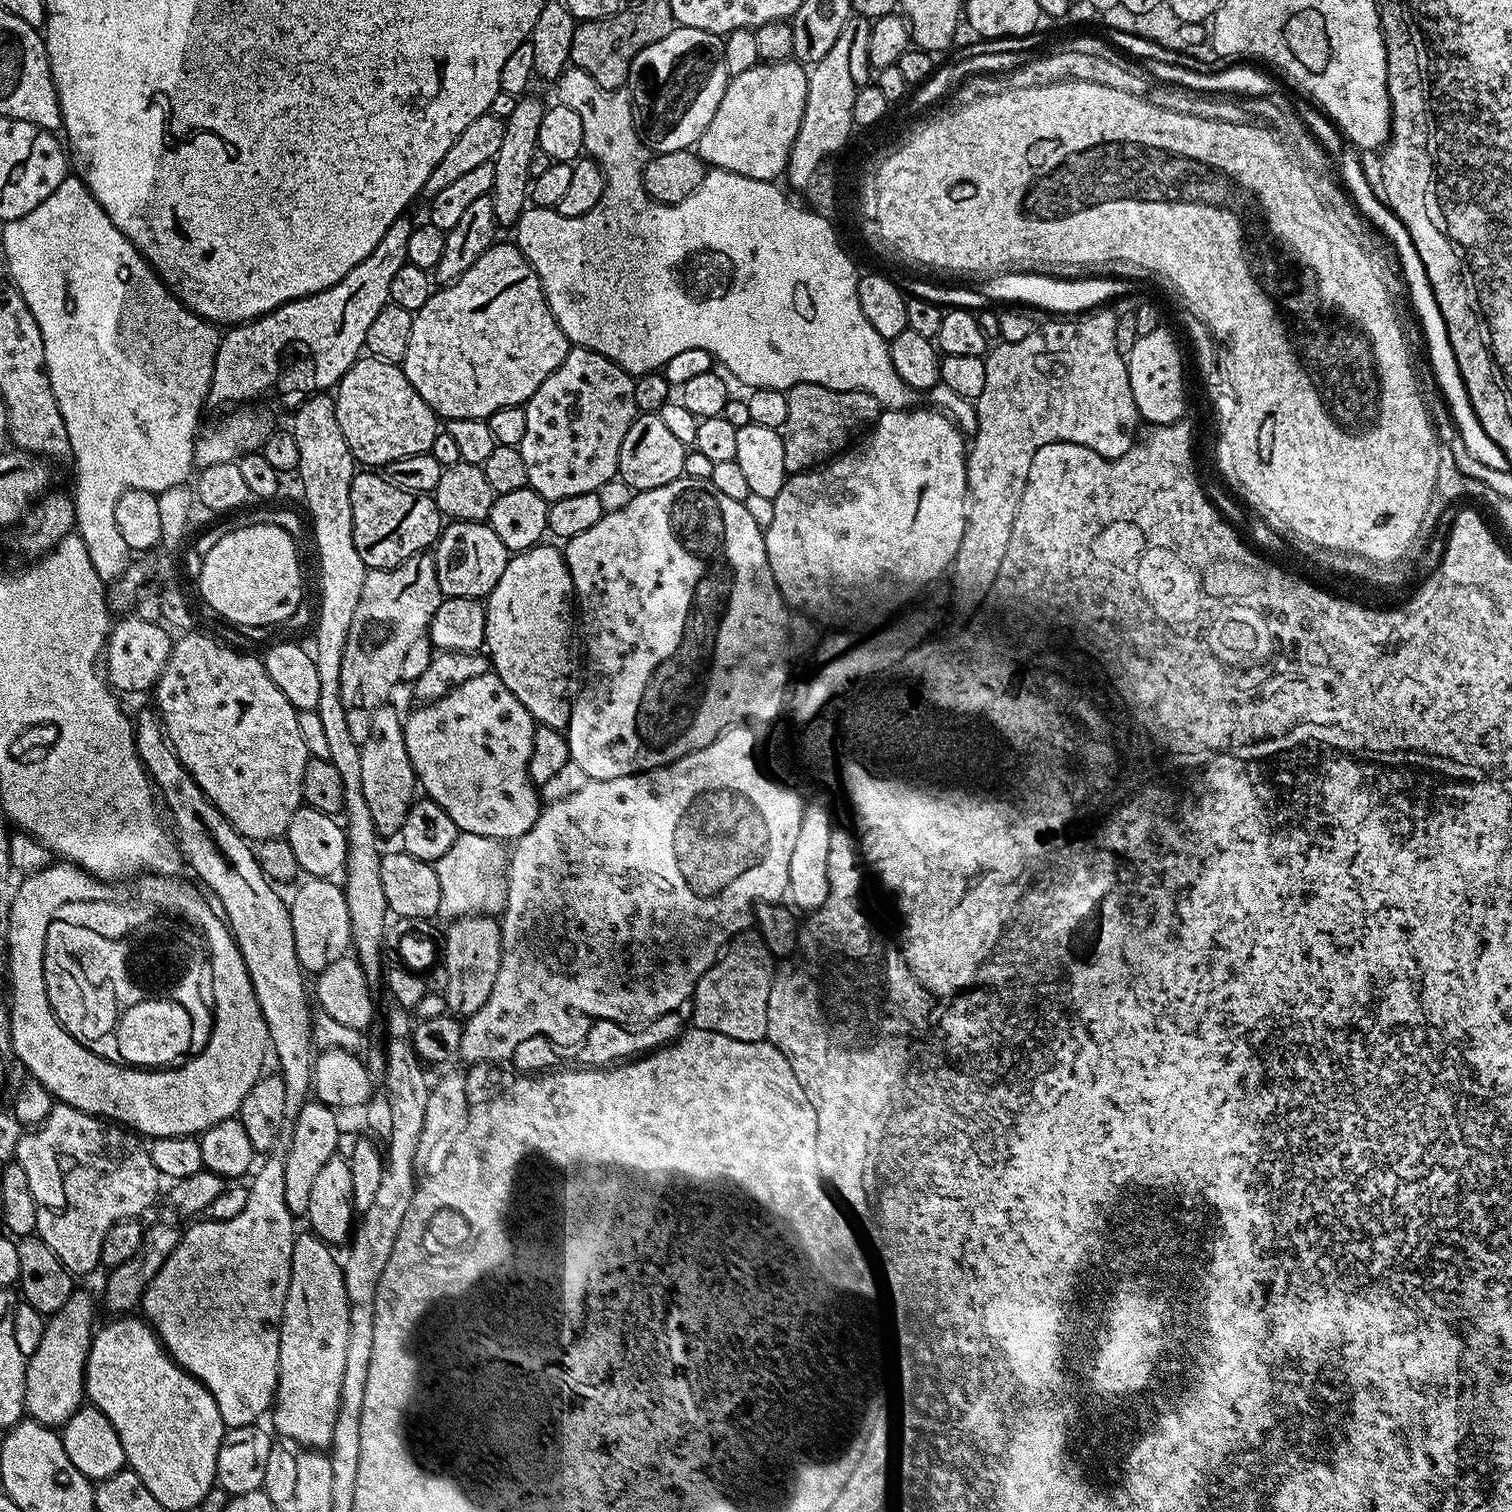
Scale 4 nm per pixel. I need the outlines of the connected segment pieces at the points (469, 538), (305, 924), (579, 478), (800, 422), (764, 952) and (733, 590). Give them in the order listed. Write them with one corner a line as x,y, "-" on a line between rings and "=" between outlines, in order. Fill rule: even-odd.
453,520
443,525
440,538
434,545
434,555
441,597
471,600
490,595
494,586
498,586
498,578
502,578
502,570
506,570
510,559
508,548
502,546
502,538
494,534
488,523
465,520
=
308,878
305,881
297,890
296,897
290,900
294,950
305,973
319,974
330,966
330,962
338,962
338,958
349,955
352,942
350,910
346,906
344,889
335,879
=
569,347
562,366
550,373
546,382
542,382
528,403
523,405
526,434
522,434
518,447
522,462
526,462
528,487
542,494
544,500
551,502
574,498
574,494
598,492
608,480
617,479
616,467
618,454
622,450
622,438
626,438
626,430
630,430
638,415
634,402
636,381
633,373
628,373
622,365
589,348
=
795,384
787,389
786,395
786,422
780,437
786,450
786,470
789,474
809,471
817,467
818,462
845,451
861,433
871,429
882,411
878,398
869,392
843,392
817,384
=
758,934
741,935
723,949
716,963
697,982
690,1001
691,1027
710,1030
738,1042
761,1043
768,1035
768,1003
774,957
=
681,478
670,482
666,486
658,486
654,490
635,493
632,500
626,503
626,506
622,506
621,509
614,510
613,512
605,512
604,516
598,522
594,522
594,526
590,526
590,530
582,530
582,534
578,534
573,540
567,541
563,545
564,560
568,563
570,578
572,579
574,604
578,609
578,628
582,633
582,652
586,657
586,663
582,668
582,683
579,685
578,691
572,701
572,709
570,710
570,718
568,719
566,729
566,735
568,737
568,759
578,762
578,766
582,766
582,770
586,770
586,774
590,780
609,780
610,778
622,778
623,776
637,776
639,772
649,772
655,768
661,768
667,764
674,763
675,760
681,760
686,754
690,754
710,742
714,742
726,728
740,726
745,722
751,722
756,726
768,724
771,720
779,718
780,711
782,713
785,711
786,697
790,691
790,675
788,676
788,660
784,657
784,648
786,652
790,612
785,605
783,596
781,596
778,590
778,586
774,582
774,574
770,570
770,562
766,554
766,546
764,545
764,528
762,527
761,521
759,524
752,517
752,512
747,508
748,506
743,500
735,500
726,494
721,494
719,490
714,490
714,486
709,481

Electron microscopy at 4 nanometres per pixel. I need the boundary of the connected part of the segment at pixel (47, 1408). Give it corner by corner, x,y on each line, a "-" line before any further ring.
88,1288
73,1290
62,1310
45,1319
42,1342
38,1342
38,1350
27,1357
24,1410
31,1419
48,1428
59,1429
85,1403
84,1371
97,1323
96,1304
98,1308
97,1293
95,1296

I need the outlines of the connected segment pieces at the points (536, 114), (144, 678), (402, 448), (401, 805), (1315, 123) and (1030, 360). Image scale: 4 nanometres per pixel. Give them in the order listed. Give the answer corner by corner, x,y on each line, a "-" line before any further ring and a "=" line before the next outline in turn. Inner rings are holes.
525,94
513,103
512,113
504,120
501,149
491,162
494,166
494,182
490,195
496,223
500,226
515,225
530,196
530,160
531,155
537,150
538,126
542,126
546,107
545,101
542,102
538,97
532,95
=
124,616
111,625
104,651
104,676
113,691
134,694
148,691
160,679
160,674
169,660
174,643
171,633
161,623
146,622
137,616
=
360,370
347,372
340,379
334,389
336,417
338,426
342,426
342,438
346,438
346,446
350,446
352,458
357,465
380,470
385,464
395,460
431,453
438,431
436,411
428,404
420,402
417,403
416,412
412,412
413,397
408,396
392,401
378,385
372,384
370,377
363,376
-
404,416
408,416
409,426
416,428
416,440
388,440
388,436
395,434
396,427
403,422
=
392,702
381,704
370,718
370,734
359,741
362,758
362,795
370,806
370,818
374,818
376,831
381,834
399,833
406,822
406,814
418,796
416,771
412,769
410,754
406,750
402,712
=
1311,107
1302,109
1300,116
1304,119
1305,126
1312,131
1313,138
1326,151
1336,155
1334,168
1338,173
1338,180
1344,191
1351,197
1356,211
1361,217
1368,216
1367,223
1373,229
1376,227
1386,239
1392,240
1393,246
1396,247
1396,256
1400,259
1400,268
1404,271
1405,282
1408,283
1408,300
1412,303
1413,310
1416,311
1416,320
1420,323
1420,332
1424,335
1425,346
1428,347
1428,364
1432,367
1437,382
1440,383
1440,392
1444,395
1449,410
1452,411
1452,420
1456,423
1455,431
1462,438
1462,442
1466,442
1466,450
1470,450
1470,454
1474,454
1474,458
1478,458
1478,462
1483,462
1494,470
1509,471
1510,462
1506,458
1506,454
1502,454
1502,450
1496,445
1494,438
1490,438
1490,434
1486,434
1486,430
1482,430
1482,422
1478,422
1478,418
1474,414
1474,406
1470,402
1464,379
1458,370
1458,358
1454,358
1454,350
1450,346
1446,318
1442,318
1442,310
1438,310
1438,298
1434,298
1434,290
1430,286
1426,266
1422,266
1422,258
1418,258
1418,250
1410,238
1410,230
1406,230
1406,226
1402,226
1402,222
1392,213
1391,208
1382,199
1381,193
1377,191
1374,184
1374,189
1372,189
1372,184
1368,181
1368,172
1364,169
1363,162
1360,161
1361,153
1352,146
1344,148
1346,140
1340,129
1320,111
1319,107
=
1096,310
1091,314
1081,315
1079,318
1052,318
1049,324
1042,323
1028,337
1013,344
1000,342
996,348
983,357
986,372
986,382
980,397
974,400
976,406
976,441
971,441
970,447
966,452
968,461
968,525
971,528
1012,528
1014,518
1018,514
1020,499
1024,493
1024,487
1030,474
1030,462
1034,454
1043,444
1053,444
1059,440
1082,444
1107,457
1108,460
1118,458
1126,454
1134,441
1137,439
1138,431
1136,427
1142,424
1140,412
1136,409
1134,394
1130,390
1130,378
1128,377
1128,366
1125,357
1120,356
1118,347
1115,346
1115,324
1117,313

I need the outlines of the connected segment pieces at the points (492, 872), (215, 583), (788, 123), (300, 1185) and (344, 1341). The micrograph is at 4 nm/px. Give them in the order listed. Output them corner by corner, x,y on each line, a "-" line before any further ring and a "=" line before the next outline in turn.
469,832
457,833
453,845
433,863
433,868
438,875
439,908
460,908
460,912
438,910
437,915
444,920
453,920
482,913
491,916
501,913
508,889
509,855
503,841
=
249,522
245,528
233,527
204,556
198,579
201,598
222,619
244,628
283,625
305,599
296,545
297,541
278,525
=
789,58
779,62
761,62
755,64
750,70
746,70
742,74
731,77
726,86
726,94
722,94
722,102
718,102
718,110
714,110
714,118
710,118
710,126
706,126
706,130
702,134
702,138
696,145
694,151
705,165
711,166
713,169
721,172
733,172
739,176
746,178
754,178
755,180
771,180
777,179
776,175
783,173
788,167
788,156
792,153
794,146
794,138
798,134
798,126
802,122
802,114
806,106
806,90
808,89
808,72
805,65
797,62
795,59
=
309,1102
302,1106
298,1122
294,1126
294,1138
290,1150
284,1159
286,1170
286,1206
293,1218
307,1217
310,1206
310,1194
322,1166
337,1155
336,1147
340,1144
340,1124
336,1121
337,1113
319,1102
=
305,1230
292,1241
292,1265
290,1266
290,1282
288,1293
284,1303
284,1317
280,1320
280,1357
278,1358
278,1378
276,1379
276,1398
270,1409
272,1424
284,1435
285,1441
301,1445
313,1450
324,1450
332,1443
334,1434
334,1422
338,1418
338,1406
340,1405
340,1391
342,1390
342,1374
346,1374
346,1345
350,1343
350,1310
346,1298
346,1286
344,1285
344,1270
341,1261
336,1260
333,1249
327,1242
321,1240
315,1232

